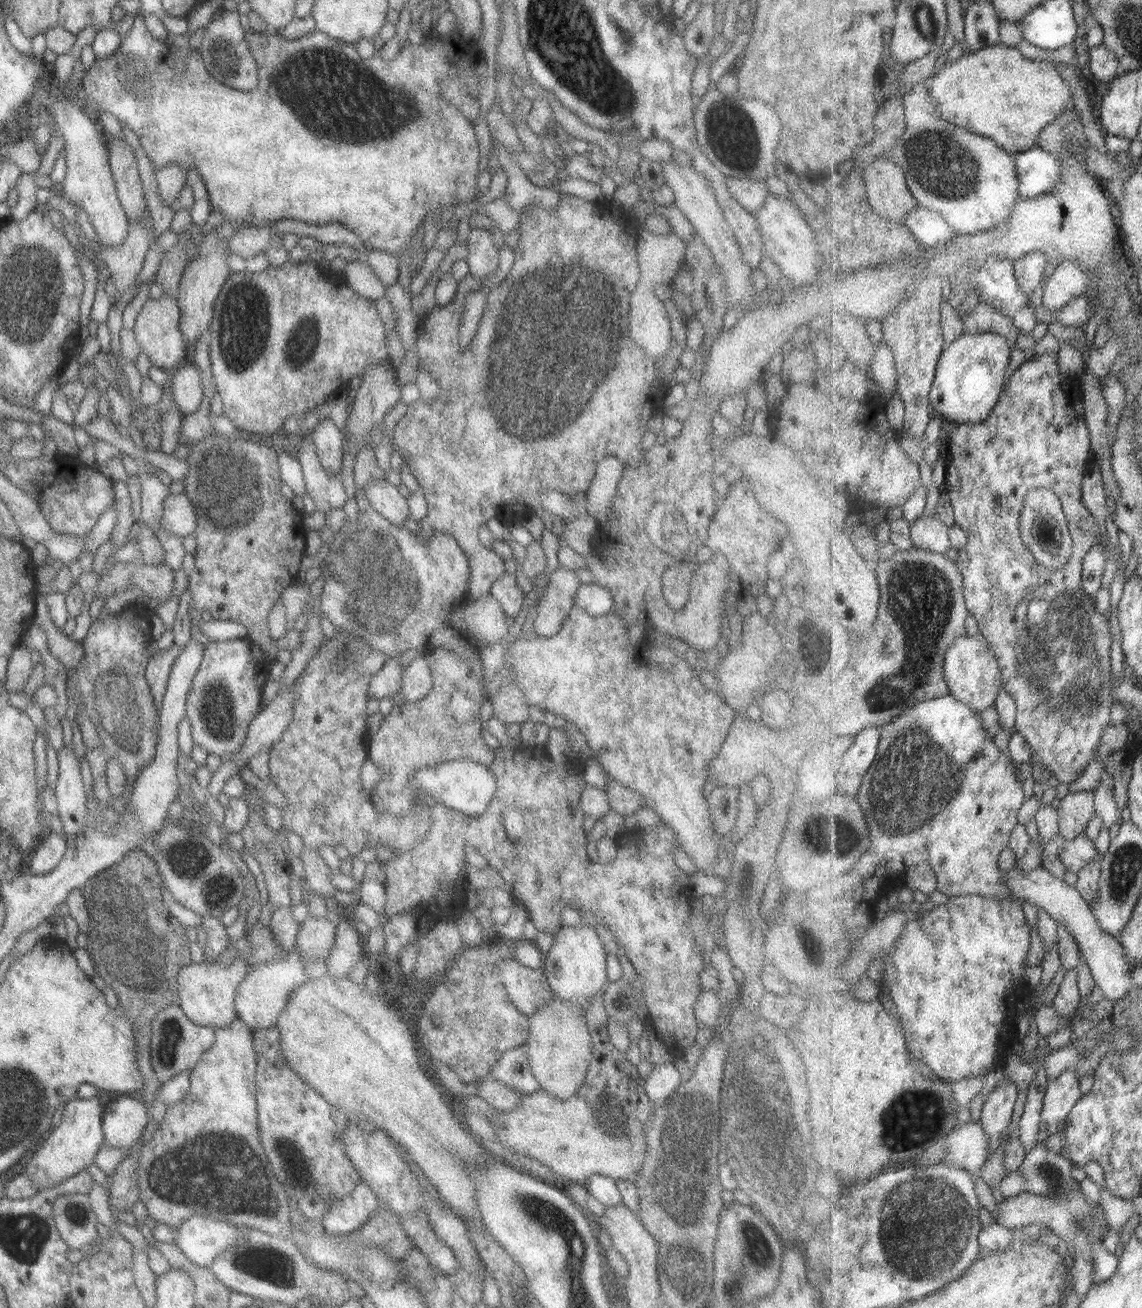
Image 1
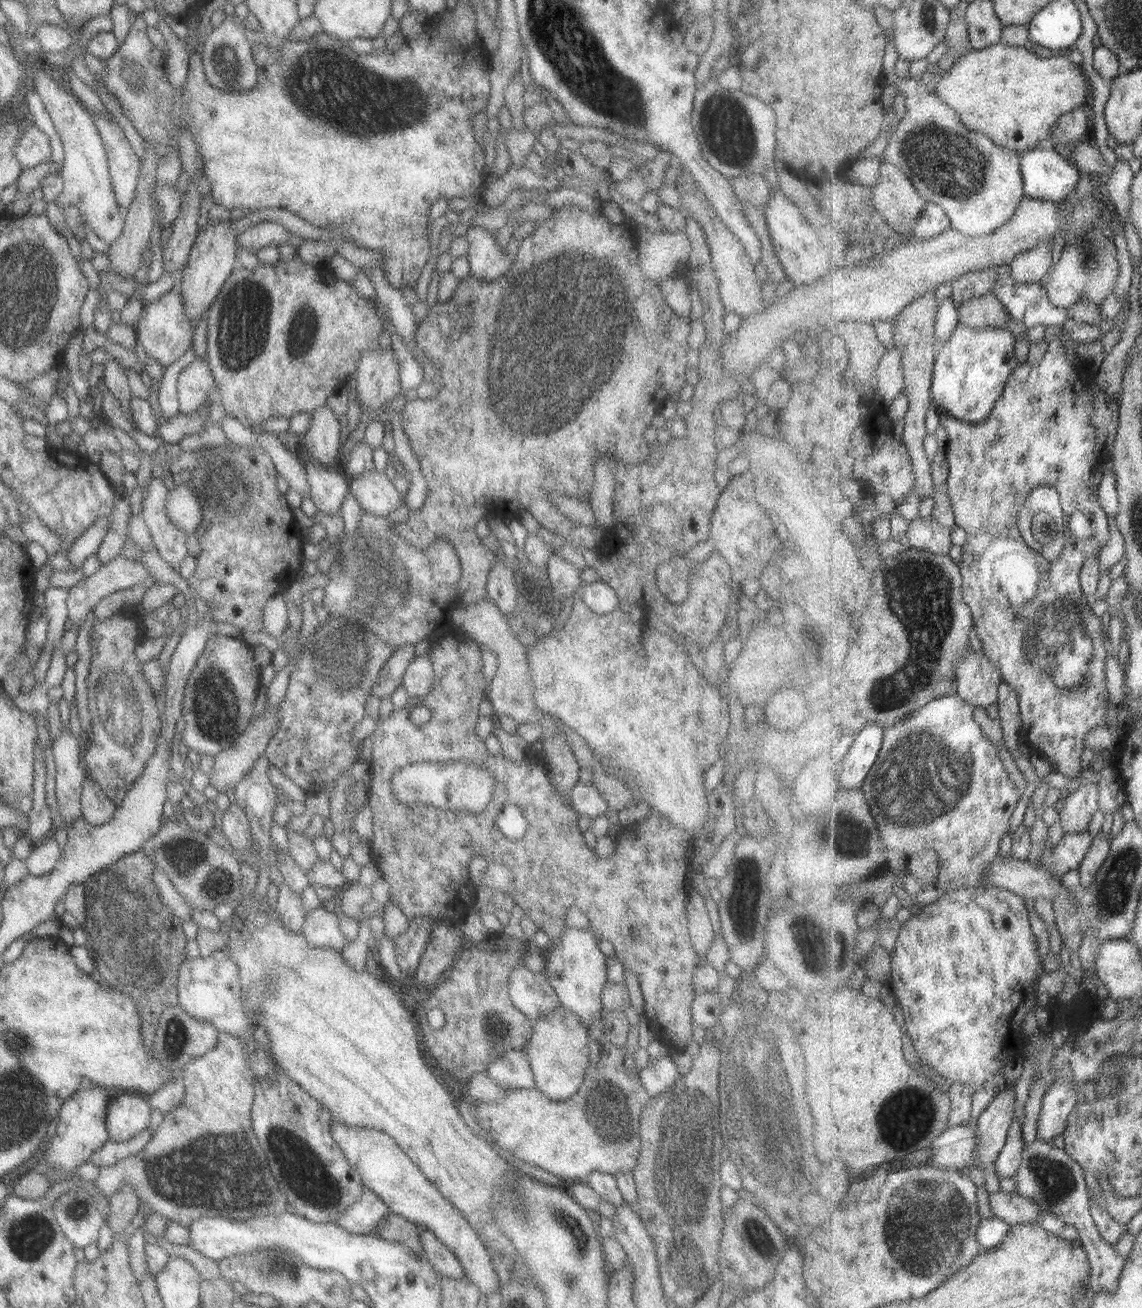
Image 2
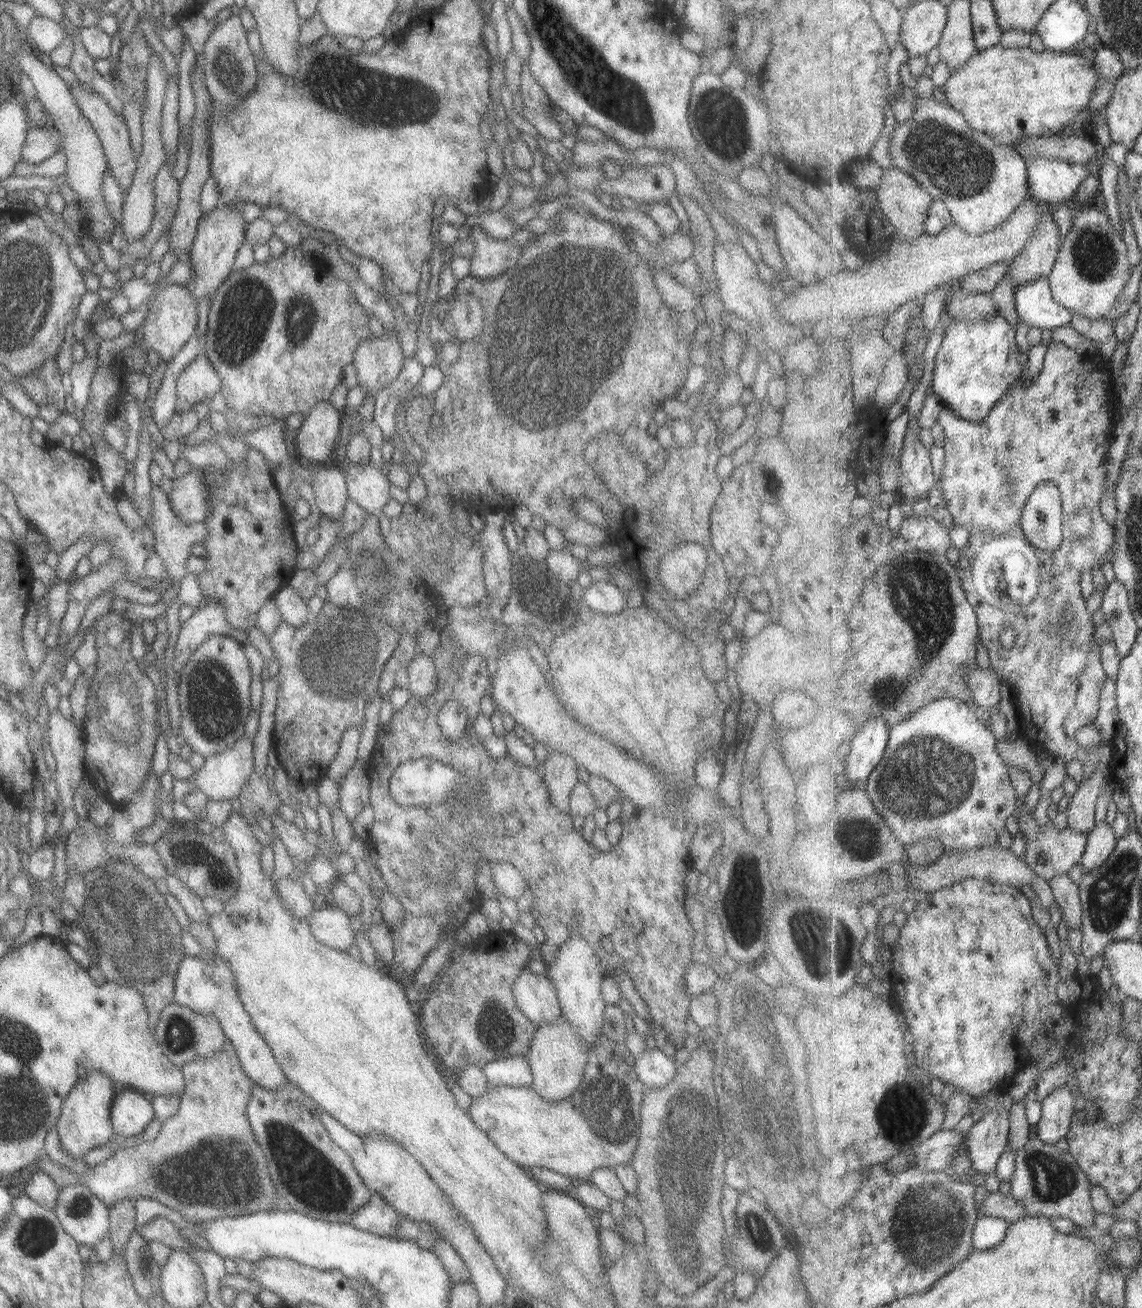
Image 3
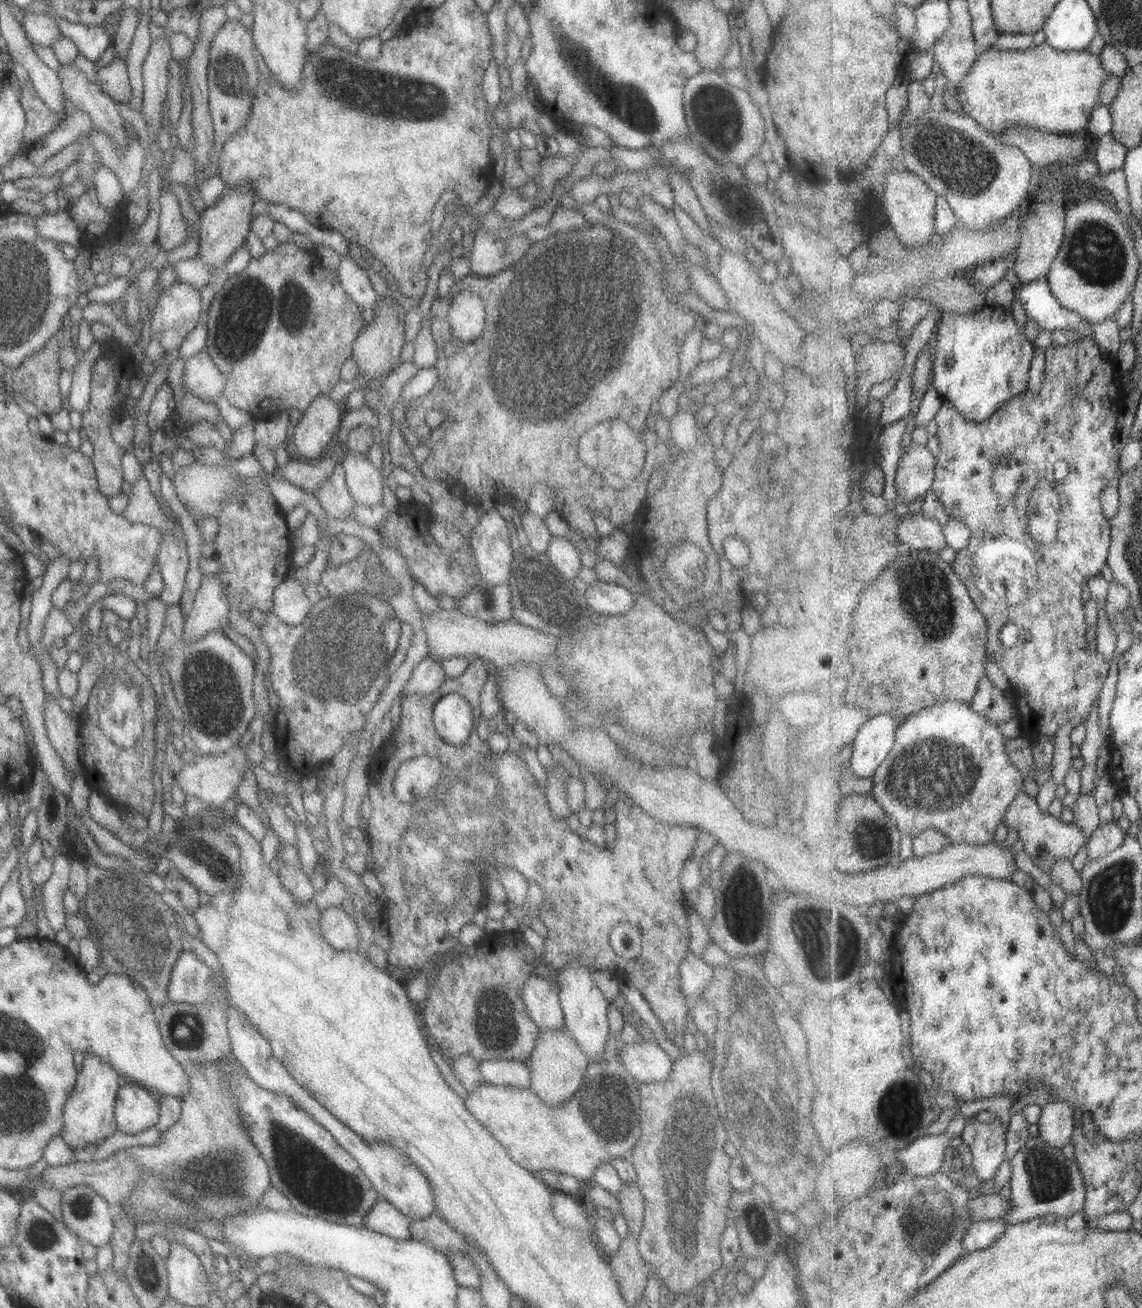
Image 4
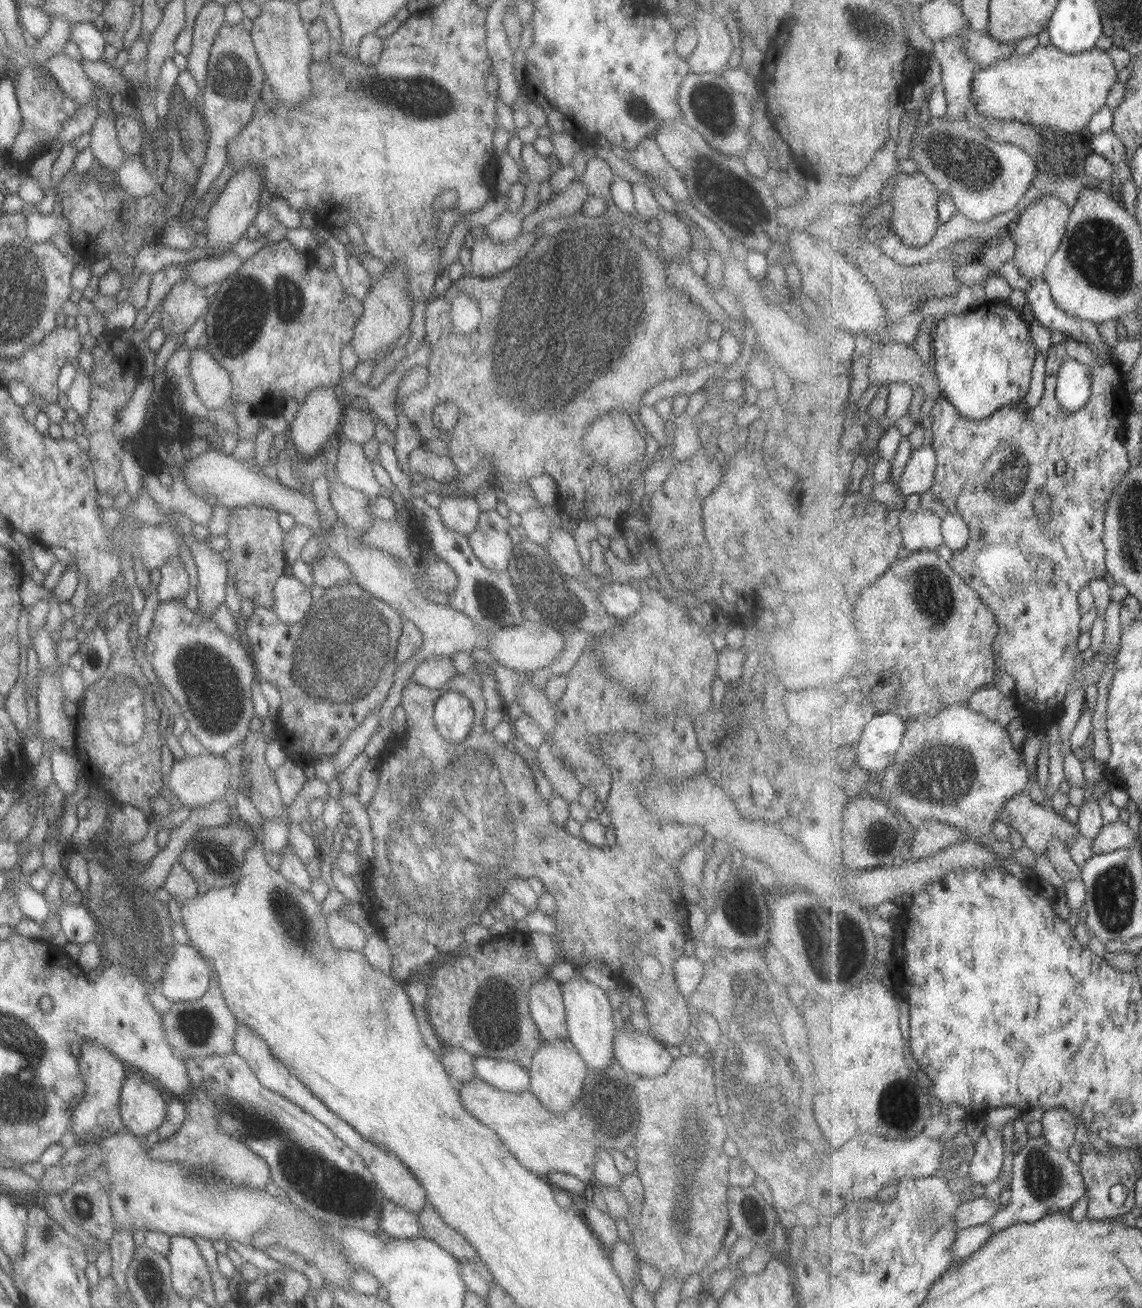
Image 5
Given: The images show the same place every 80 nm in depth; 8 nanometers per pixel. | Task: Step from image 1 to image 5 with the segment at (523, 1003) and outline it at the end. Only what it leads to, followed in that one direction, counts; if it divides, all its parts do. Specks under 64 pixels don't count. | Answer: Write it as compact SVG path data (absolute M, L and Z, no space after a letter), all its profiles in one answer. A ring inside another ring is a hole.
M554 979L535 981L527 991L529 1017L541 1041L566 1038L566 1022L560 985Z

